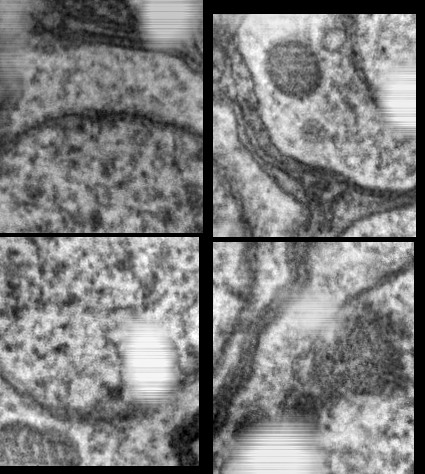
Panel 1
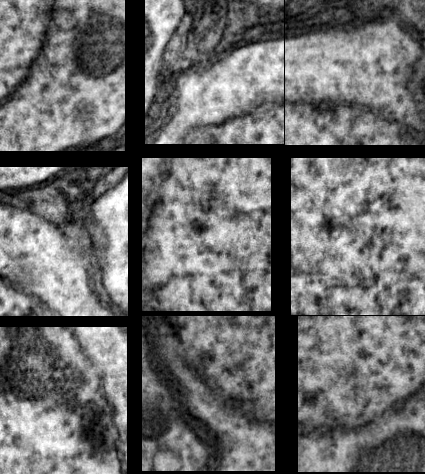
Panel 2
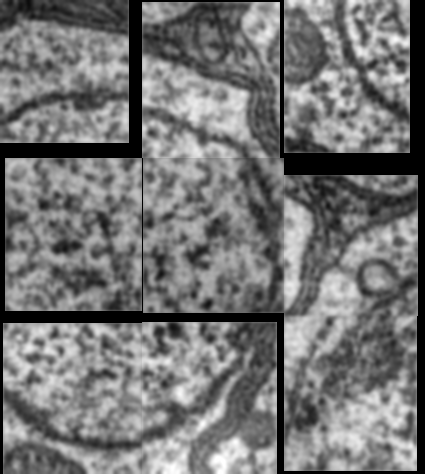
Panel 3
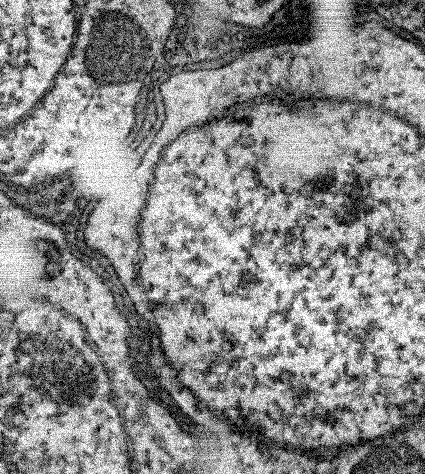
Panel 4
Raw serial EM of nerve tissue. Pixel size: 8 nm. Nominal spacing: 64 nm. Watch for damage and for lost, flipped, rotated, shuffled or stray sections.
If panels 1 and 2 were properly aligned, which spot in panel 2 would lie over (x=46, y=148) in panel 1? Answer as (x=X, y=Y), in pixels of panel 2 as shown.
(x=369, y=140)

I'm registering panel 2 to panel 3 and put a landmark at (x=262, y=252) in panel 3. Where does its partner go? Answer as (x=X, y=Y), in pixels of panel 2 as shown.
(x=149, y=250)

